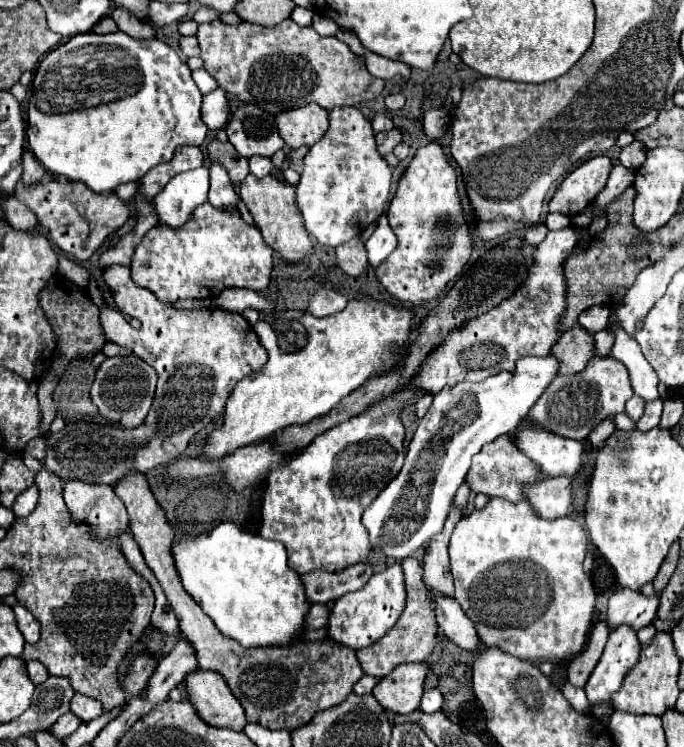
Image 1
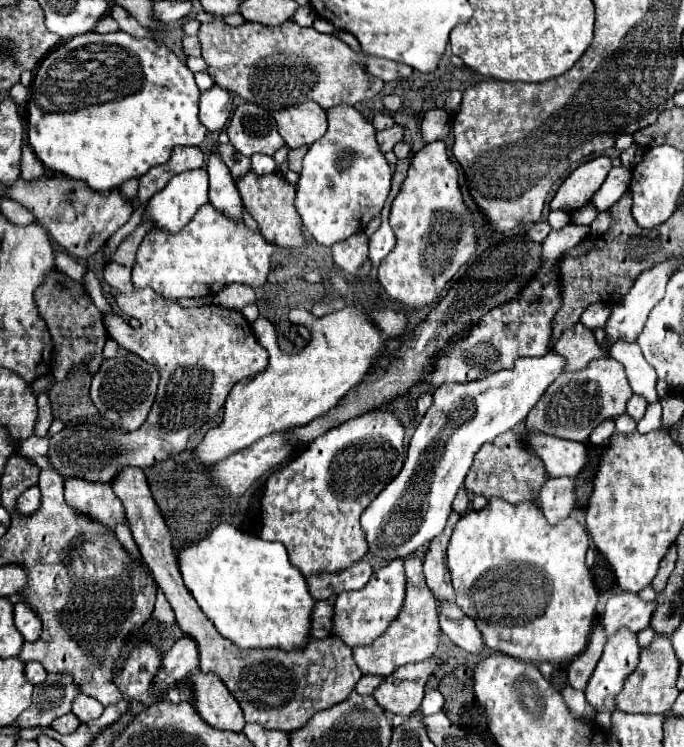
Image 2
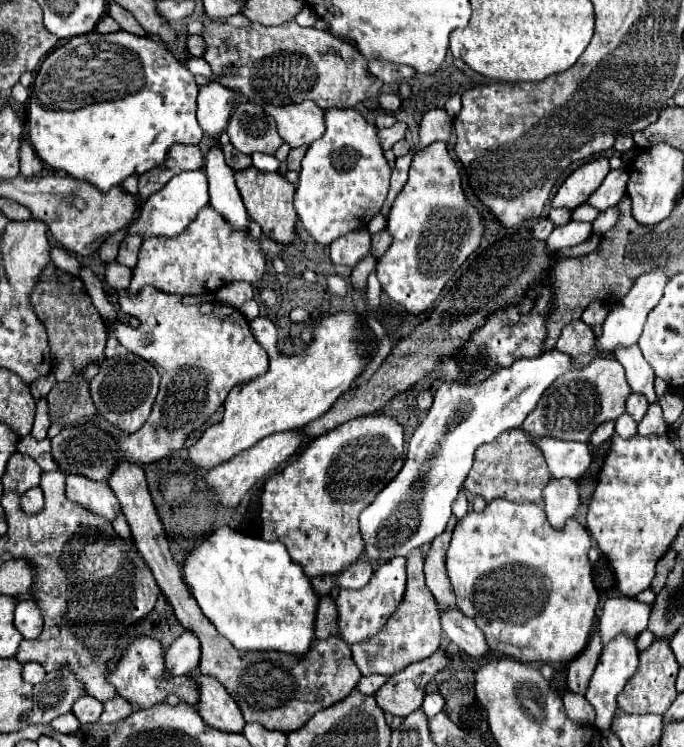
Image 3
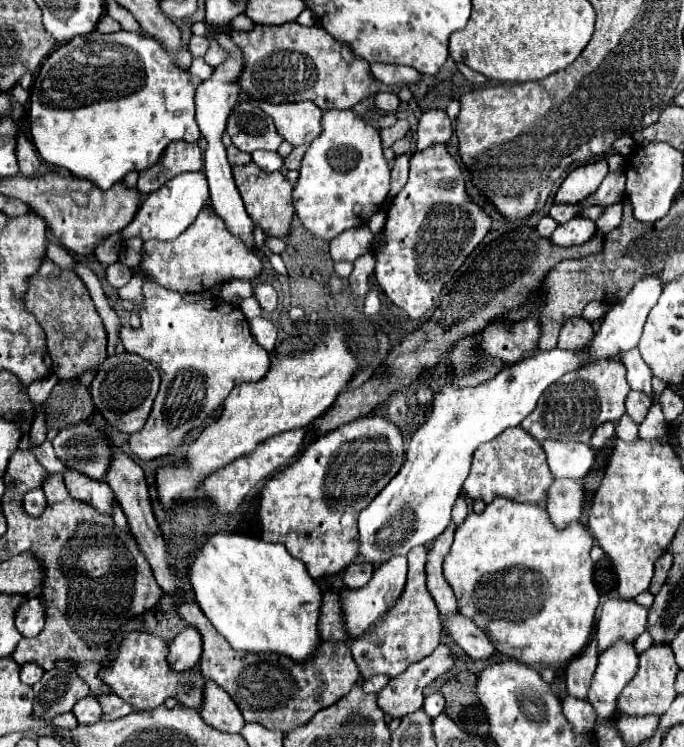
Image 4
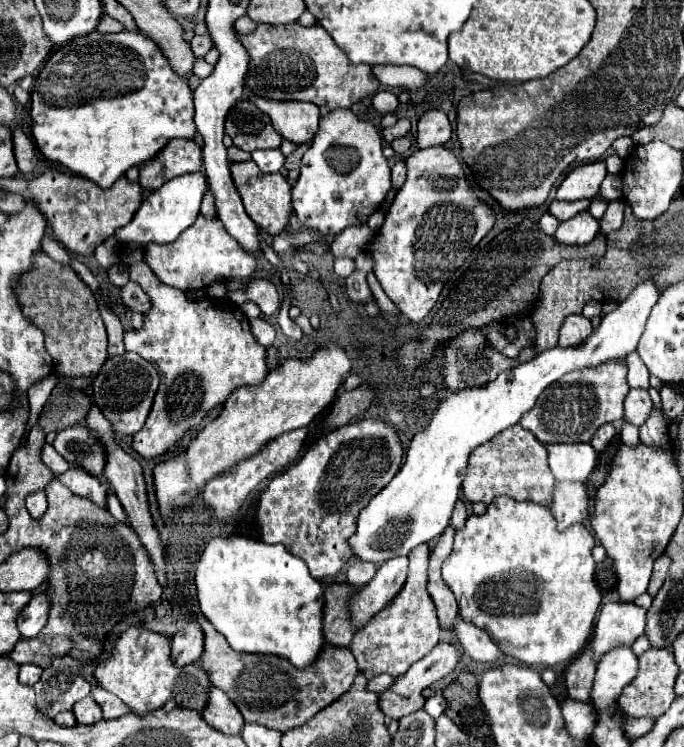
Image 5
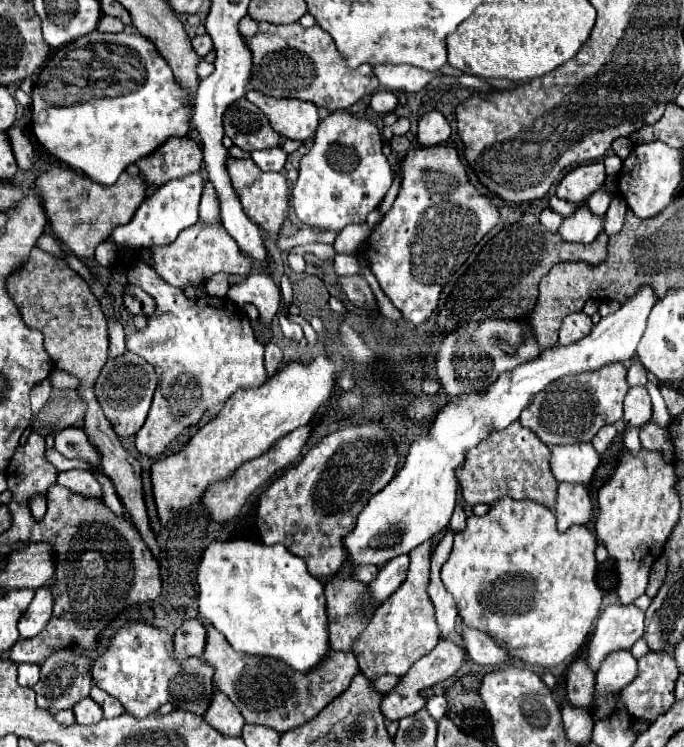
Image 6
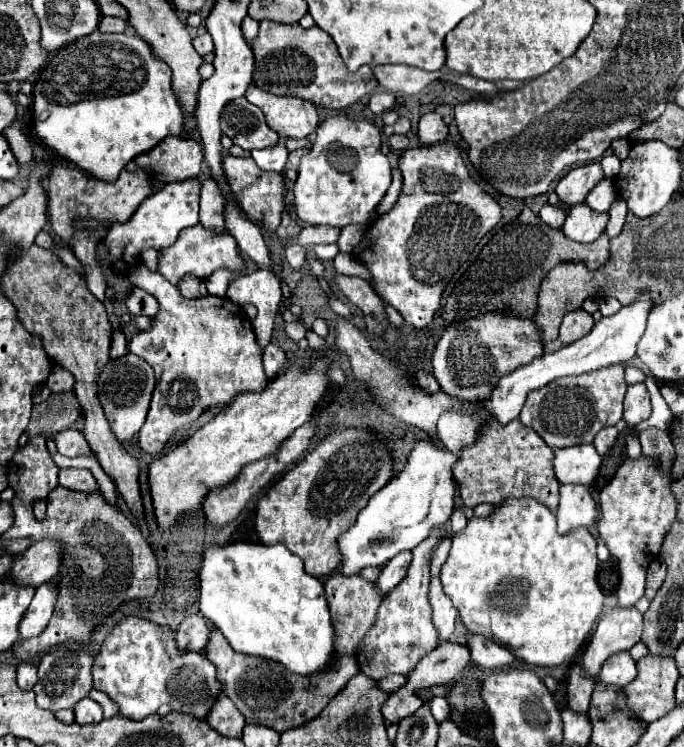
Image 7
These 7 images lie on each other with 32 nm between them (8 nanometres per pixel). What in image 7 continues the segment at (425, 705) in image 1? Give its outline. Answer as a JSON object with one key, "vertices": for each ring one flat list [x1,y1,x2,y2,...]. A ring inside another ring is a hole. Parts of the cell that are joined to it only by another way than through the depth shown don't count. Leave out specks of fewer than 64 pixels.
{"vertices":[[432,698,432,700,430,700,430,710,432,710,432,716,434,716,438,722,446,722,446,720,452,718,452,716,450,716,452,710,450,710,446,698]]}

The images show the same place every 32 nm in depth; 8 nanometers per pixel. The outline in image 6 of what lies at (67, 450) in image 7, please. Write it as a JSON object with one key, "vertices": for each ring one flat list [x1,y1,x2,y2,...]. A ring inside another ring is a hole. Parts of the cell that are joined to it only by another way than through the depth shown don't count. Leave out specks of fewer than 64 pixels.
{"vertices":[[72,426,68,430,62,430,54,436,54,442,54,448,66,458,82,458,92,462,94,466,100,466,100,456,96,454,96,448,90,446,82,428]]}

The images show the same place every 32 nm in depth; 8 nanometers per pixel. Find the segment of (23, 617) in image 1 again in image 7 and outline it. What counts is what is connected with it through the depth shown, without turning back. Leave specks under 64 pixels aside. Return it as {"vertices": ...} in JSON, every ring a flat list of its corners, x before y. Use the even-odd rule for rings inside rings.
{"vertices":[[44,582,42,586,36,588,32,604,20,622,20,636,24,640,38,636,48,626,54,606,58,602,58,592,60,588,54,582]]}

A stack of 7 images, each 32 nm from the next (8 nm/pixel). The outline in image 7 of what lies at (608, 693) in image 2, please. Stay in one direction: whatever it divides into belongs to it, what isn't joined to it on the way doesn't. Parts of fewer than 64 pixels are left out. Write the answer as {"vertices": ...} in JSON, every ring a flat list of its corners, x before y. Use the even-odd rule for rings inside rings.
{"vertices":[[624,652,624,654,614,654,612,658,608,658,608,662,604,662,598,680,614,686,626,686,634,678,636,678,636,662,628,652]]}

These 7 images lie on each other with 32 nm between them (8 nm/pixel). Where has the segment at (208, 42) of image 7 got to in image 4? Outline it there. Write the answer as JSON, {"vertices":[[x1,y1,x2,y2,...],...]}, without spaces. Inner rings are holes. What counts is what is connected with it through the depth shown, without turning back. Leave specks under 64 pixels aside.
{"vertices":[[192,36,188,48,194,56,204,56,208,50,208,38,206,36]]}

